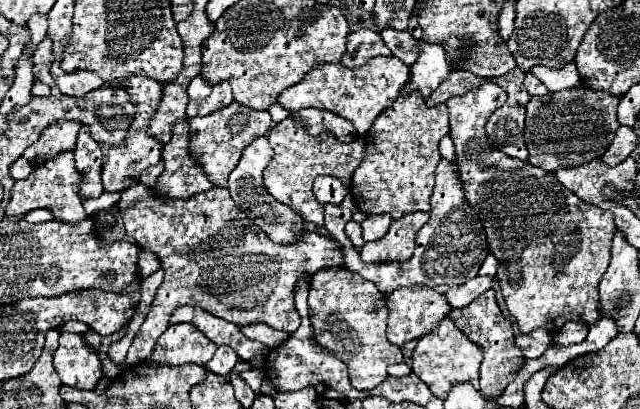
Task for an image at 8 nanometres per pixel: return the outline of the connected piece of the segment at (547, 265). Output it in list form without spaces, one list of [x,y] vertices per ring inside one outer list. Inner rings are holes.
[[[486,81],[466,95],[446,101],[450,109],[450,139],[456,147],[456,173],[462,181],[468,203],[484,225],[490,253],[498,259],[496,279],[500,283],[506,309],[516,319],[522,333],[530,333],[538,327],[558,333],[558,329],[562,329],[568,321],[592,325],[598,321],[598,283],[610,263],[610,247],[616,231],[614,215],[570,193],[554,173],[508,157],[490,145],[484,125],[504,103],[506,93],[493,81]]]

